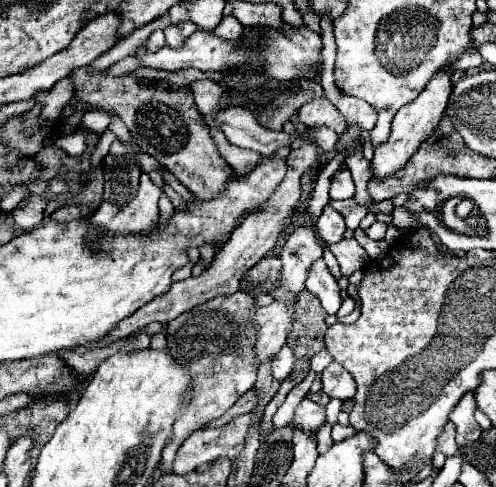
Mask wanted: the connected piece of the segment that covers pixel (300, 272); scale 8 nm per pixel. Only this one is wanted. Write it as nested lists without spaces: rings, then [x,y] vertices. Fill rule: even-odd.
[[[311,228],[295,230],[285,246],[281,248],[281,278],[279,286],[289,294],[299,294],[305,288],[305,278],[309,272],[309,266],[313,266],[315,260],[323,256],[323,248],[317,240],[317,234]]]

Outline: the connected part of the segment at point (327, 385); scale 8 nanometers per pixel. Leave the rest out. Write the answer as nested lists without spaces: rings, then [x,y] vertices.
[[[331,362],[323,370],[323,392],[327,392],[331,398],[349,400],[355,396],[355,380],[341,364]]]

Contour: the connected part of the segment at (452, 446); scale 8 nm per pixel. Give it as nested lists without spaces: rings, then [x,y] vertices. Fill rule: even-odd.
[[[448,421],[439,435],[436,446],[436,450],[443,453],[446,458],[460,454],[460,448],[456,443],[455,436],[455,425],[451,421]]]

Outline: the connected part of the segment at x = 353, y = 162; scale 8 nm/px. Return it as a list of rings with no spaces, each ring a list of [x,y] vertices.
[[[357,150],[355,154],[351,154],[345,162],[345,166],[349,168],[349,172],[353,174],[355,180],[355,202],[361,202],[363,206],[369,206],[369,194],[367,194],[367,182],[369,182],[369,160],[363,158],[363,152]]]

